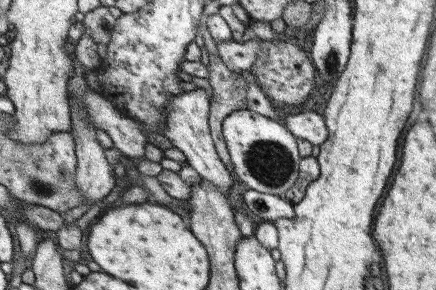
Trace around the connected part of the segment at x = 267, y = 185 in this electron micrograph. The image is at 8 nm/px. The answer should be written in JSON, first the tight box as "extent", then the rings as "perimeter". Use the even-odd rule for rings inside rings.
{"extent":[223,110,301,195],"perimeter":[[[239,110],[234,111],[228,118],[224,119],[223,122],[223,136],[229,151],[231,162],[234,164],[235,172],[243,181],[248,185],[249,189],[256,191],[270,193],[274,195],[285,195],[288,189],[295,187],[299,179],[299,163],[301,155],[299,154],[298,138],[284,125],[276,123],[268,117],[258,115],[254,111]]]}

